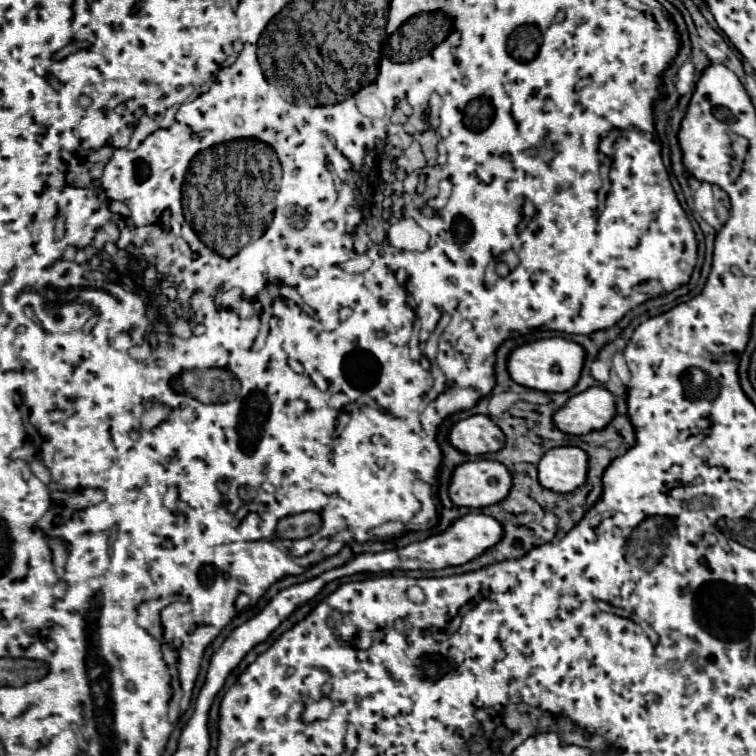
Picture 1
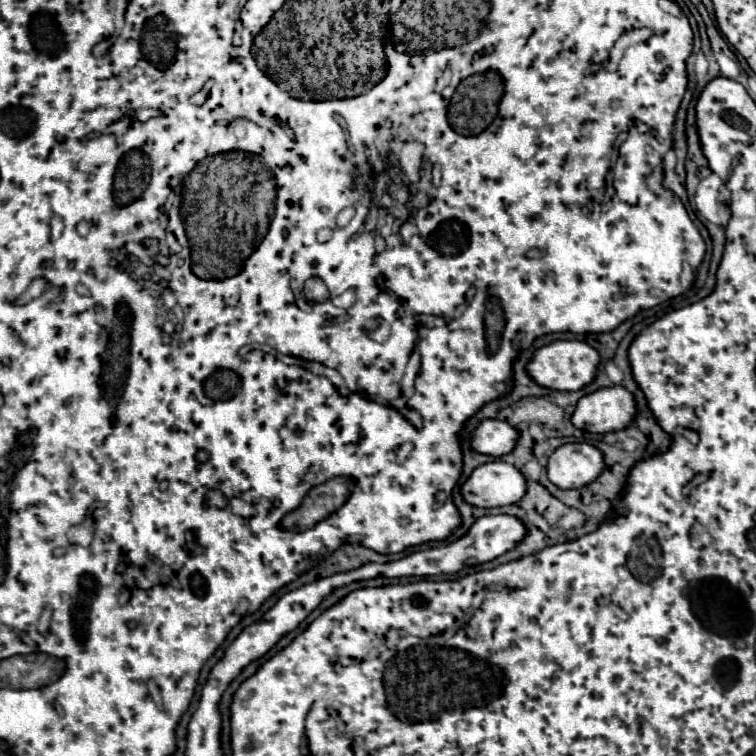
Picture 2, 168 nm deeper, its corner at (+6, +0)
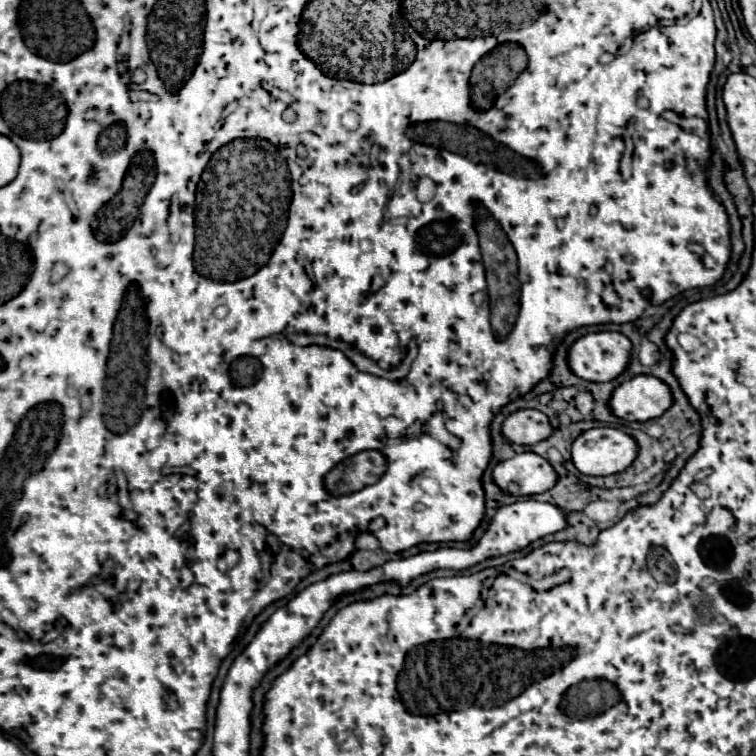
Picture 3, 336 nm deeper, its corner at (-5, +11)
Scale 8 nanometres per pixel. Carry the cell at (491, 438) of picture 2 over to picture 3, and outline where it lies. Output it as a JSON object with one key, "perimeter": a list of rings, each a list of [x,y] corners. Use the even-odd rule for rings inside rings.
{"perimeter":[[[521,409],[509,415],[503,423],[503,435],[517,445],[535,445],[551,437],[553,427],[549,417],[537,409]]]}

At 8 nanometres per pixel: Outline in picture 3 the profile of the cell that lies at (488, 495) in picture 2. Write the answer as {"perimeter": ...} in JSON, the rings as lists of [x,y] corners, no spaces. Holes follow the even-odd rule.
{"perimeter":[[[525,451],[501,461],[493,469],[493,479],[505,493],[521,497],[549,491],[559,475],[545,457]]]}

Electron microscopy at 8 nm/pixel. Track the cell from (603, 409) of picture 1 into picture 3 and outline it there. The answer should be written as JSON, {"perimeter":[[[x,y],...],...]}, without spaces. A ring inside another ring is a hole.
{"perimeter":[[[637,375],[621,383],[611,395],[611,409],[627,421],[649,421],[661,417],[673,405],[671,389],[651,375]]]}

